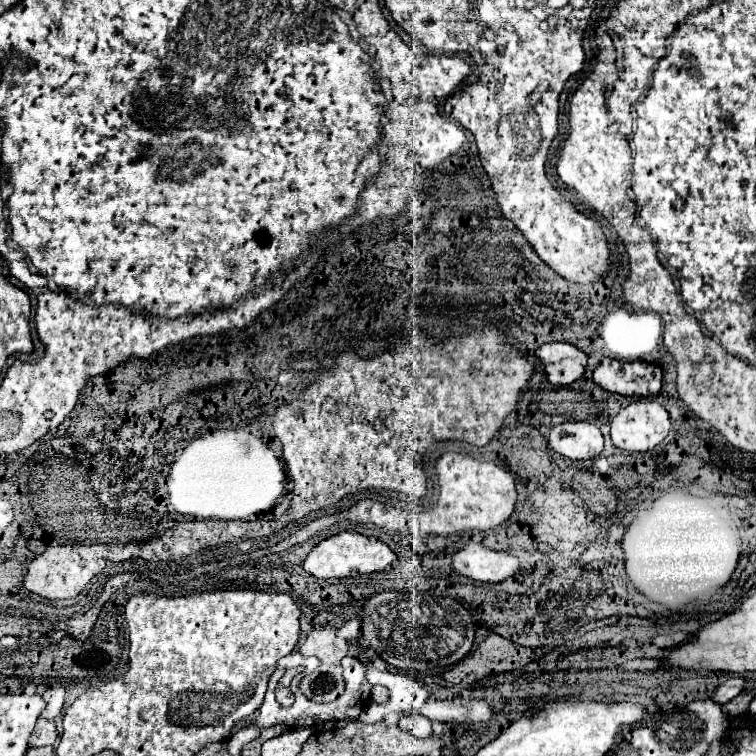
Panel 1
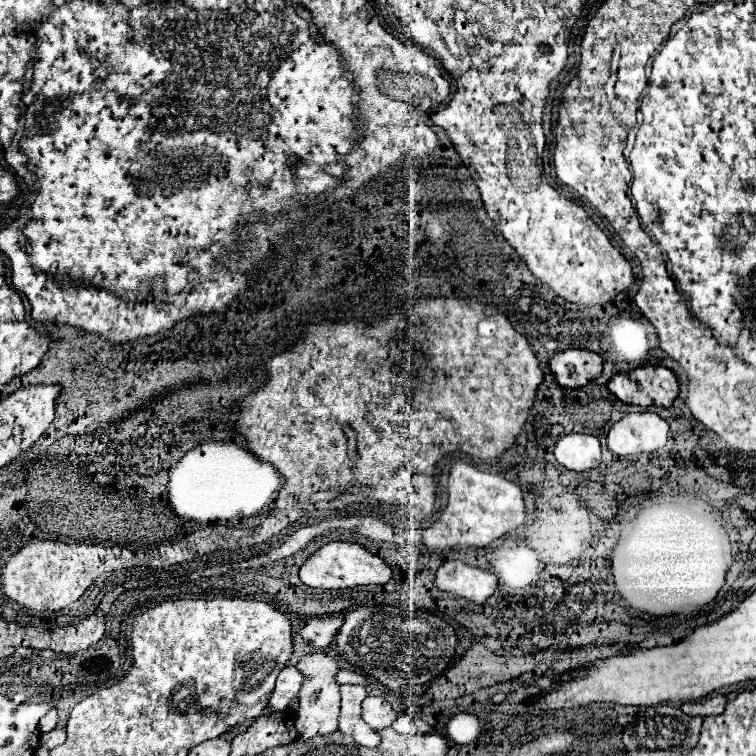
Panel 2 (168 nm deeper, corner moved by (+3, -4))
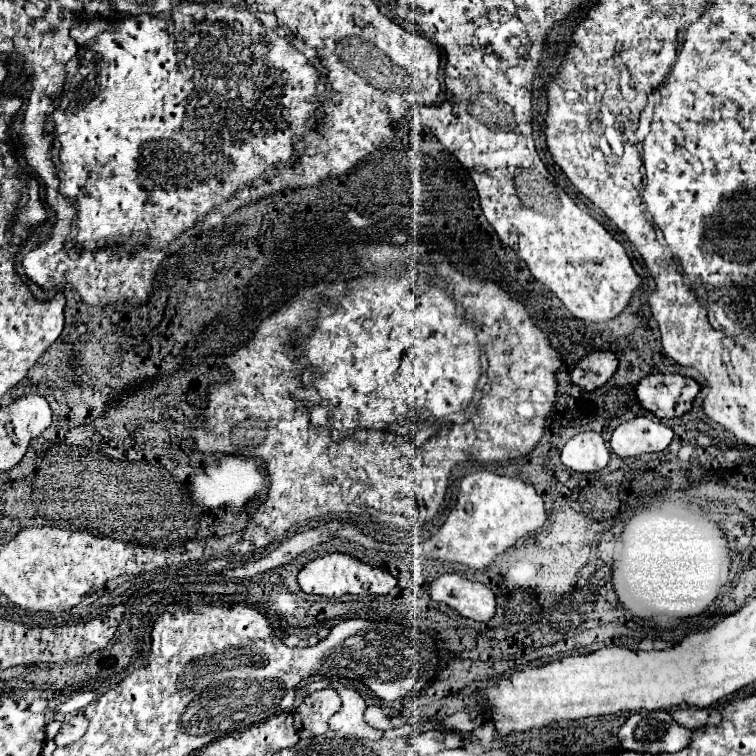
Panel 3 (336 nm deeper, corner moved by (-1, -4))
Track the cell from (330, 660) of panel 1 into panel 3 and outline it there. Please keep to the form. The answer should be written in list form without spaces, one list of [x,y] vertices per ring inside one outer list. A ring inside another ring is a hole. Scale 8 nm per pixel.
[[[318,690],[304,698],[304,702],[294,708],[294,728],[300,738],[314,738],[328,730],[328,720],[340,710],[340,696],[336,690]]]

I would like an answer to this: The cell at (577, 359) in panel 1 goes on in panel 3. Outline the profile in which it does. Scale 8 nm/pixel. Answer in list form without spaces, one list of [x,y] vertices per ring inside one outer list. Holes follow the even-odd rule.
[[[590,352],[572,370],[572,382],[584,390],[596,390],[606,384],[618,368],[618,358],[612,352]]]

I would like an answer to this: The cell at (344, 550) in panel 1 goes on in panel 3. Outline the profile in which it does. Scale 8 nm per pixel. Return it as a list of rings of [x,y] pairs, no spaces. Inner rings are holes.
[[[326,554],[308,562],[298,574],[300,590],[306,594],[318,594],[326,598],[340,598],[344,594],[388,594],[396,586],[396,578],[380,568],[372,568],[352,556],[346,554]]]

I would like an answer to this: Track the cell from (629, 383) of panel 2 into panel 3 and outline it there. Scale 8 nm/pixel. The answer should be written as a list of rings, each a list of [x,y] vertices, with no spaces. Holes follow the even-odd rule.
[[[650,374],[636,386],[638,400],[658,418],[678,418],[692,410],[700,384],[680,374]]]

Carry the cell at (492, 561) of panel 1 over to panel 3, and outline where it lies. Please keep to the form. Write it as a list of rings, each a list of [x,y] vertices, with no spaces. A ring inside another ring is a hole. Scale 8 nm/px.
[[[442,574],[436,578],[428,594],[434,602],[446,604],[464,618],[488,622],[496,612],[496,600],[486,584],[470,582],[458,574]]]

